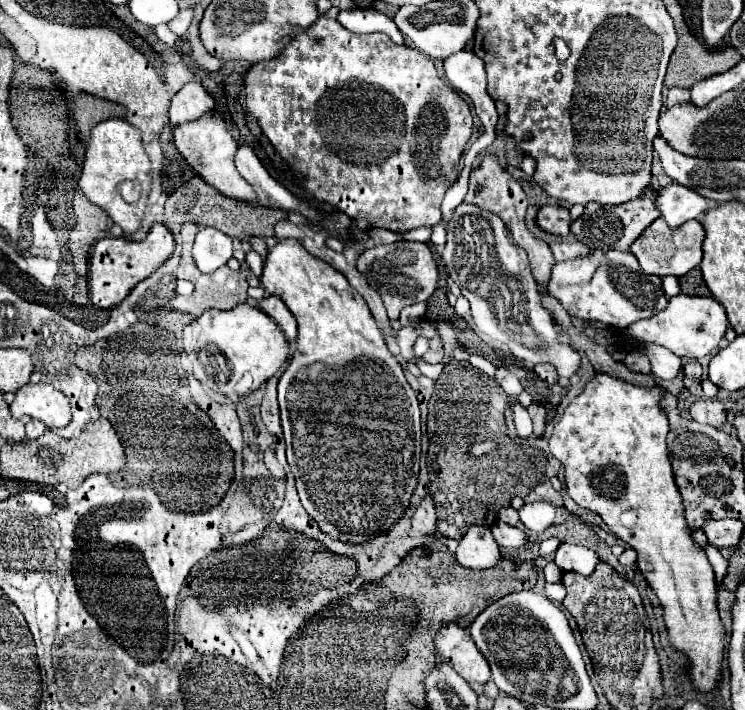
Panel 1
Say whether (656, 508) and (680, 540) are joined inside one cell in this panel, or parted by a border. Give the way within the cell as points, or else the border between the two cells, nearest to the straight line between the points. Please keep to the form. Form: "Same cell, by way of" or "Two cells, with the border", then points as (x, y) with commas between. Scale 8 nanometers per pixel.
Same cell, by way of (664, 530)

